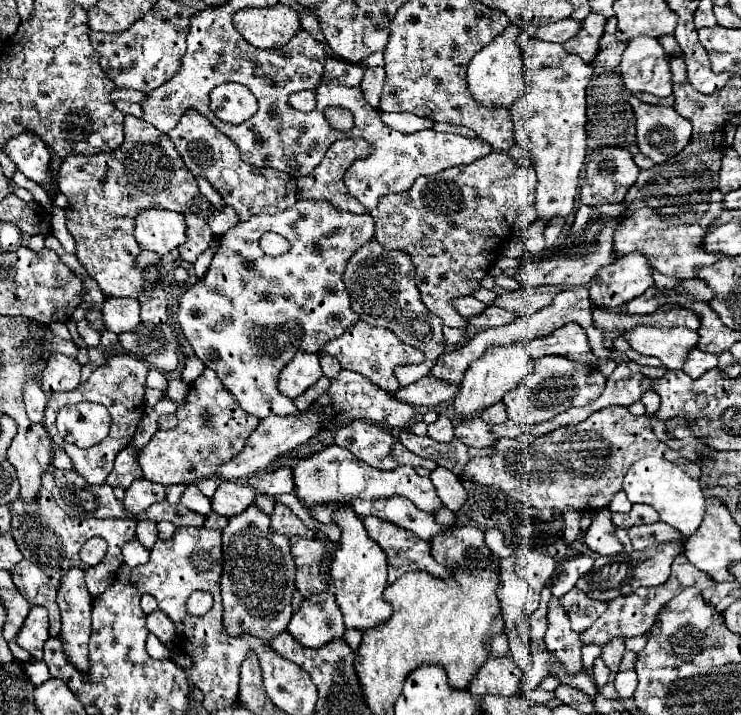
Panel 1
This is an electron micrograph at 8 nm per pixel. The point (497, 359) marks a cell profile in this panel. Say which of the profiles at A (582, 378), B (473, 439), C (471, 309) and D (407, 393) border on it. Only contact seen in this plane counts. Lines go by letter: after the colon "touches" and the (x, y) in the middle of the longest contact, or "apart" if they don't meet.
A: touches (519, 381)
B: touches (466, 418)
C: apart
D: touches (456, 394)

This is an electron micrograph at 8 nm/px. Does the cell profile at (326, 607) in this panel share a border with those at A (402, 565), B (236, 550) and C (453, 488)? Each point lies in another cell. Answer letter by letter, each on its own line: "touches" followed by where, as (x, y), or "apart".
A: apart
B: touches (289, 622)
C: apart

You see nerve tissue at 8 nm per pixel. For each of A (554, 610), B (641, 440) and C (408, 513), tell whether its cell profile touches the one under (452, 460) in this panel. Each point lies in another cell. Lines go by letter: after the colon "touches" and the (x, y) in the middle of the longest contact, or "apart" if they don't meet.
A: apart
B: touches (475, 457)
C: apart

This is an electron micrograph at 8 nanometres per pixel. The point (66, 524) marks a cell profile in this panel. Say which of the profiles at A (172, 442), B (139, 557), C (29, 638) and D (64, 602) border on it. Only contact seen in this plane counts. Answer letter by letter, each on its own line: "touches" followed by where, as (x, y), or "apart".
A: apart
B: touches (121, 549)
C: touches (47, 615)
D: touches (58, 590)

